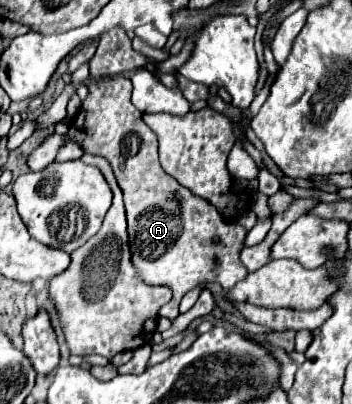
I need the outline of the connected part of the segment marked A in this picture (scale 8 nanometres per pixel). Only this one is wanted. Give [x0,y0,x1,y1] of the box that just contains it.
[68,75,248,319]

